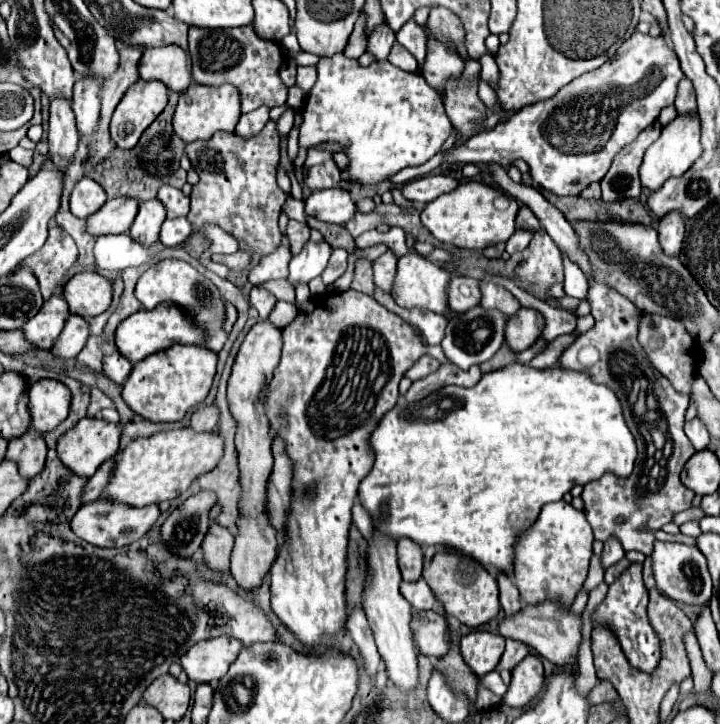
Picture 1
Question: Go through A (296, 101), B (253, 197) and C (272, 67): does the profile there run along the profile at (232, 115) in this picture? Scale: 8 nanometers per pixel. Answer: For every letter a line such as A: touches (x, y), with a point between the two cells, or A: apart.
A: apart
B: touches (211, 137)
C: touches (224, 84)

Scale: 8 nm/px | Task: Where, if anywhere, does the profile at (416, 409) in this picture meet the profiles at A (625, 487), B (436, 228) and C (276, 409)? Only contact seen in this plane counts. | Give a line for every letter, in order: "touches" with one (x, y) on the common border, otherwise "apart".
A: touches (623, 416)
B: apart
C: touches (372, 448)

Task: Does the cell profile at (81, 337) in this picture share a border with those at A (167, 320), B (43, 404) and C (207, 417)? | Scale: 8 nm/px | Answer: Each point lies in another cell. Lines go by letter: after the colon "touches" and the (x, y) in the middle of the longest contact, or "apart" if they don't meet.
A: apart
B: apart
C: apart

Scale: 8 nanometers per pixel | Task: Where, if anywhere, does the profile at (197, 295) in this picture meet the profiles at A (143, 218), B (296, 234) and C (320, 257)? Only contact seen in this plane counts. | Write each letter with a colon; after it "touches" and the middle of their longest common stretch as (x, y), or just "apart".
A: apart
B: apart
C: apart

